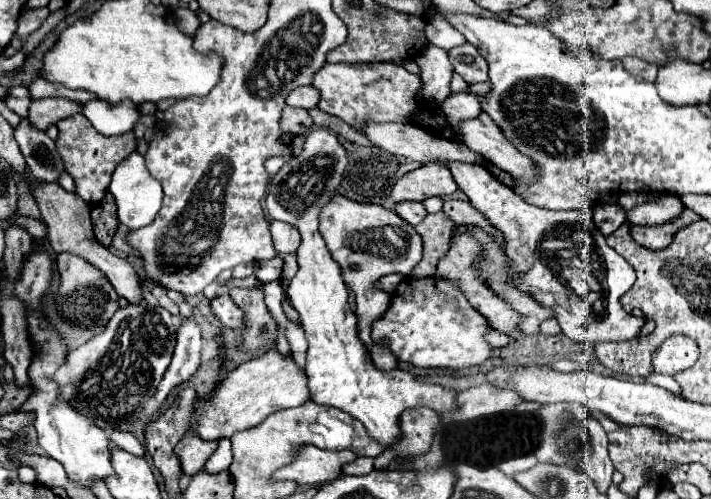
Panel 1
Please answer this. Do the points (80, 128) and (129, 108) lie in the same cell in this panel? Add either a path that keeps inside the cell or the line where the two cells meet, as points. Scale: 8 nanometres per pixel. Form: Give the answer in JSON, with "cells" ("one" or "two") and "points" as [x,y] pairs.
{"cells":"two","points":[[80,113],[85,118],[87,118],[87,120],[93,125],[93,128],[99,134],[105,136],[114,136],[133,131]]}

